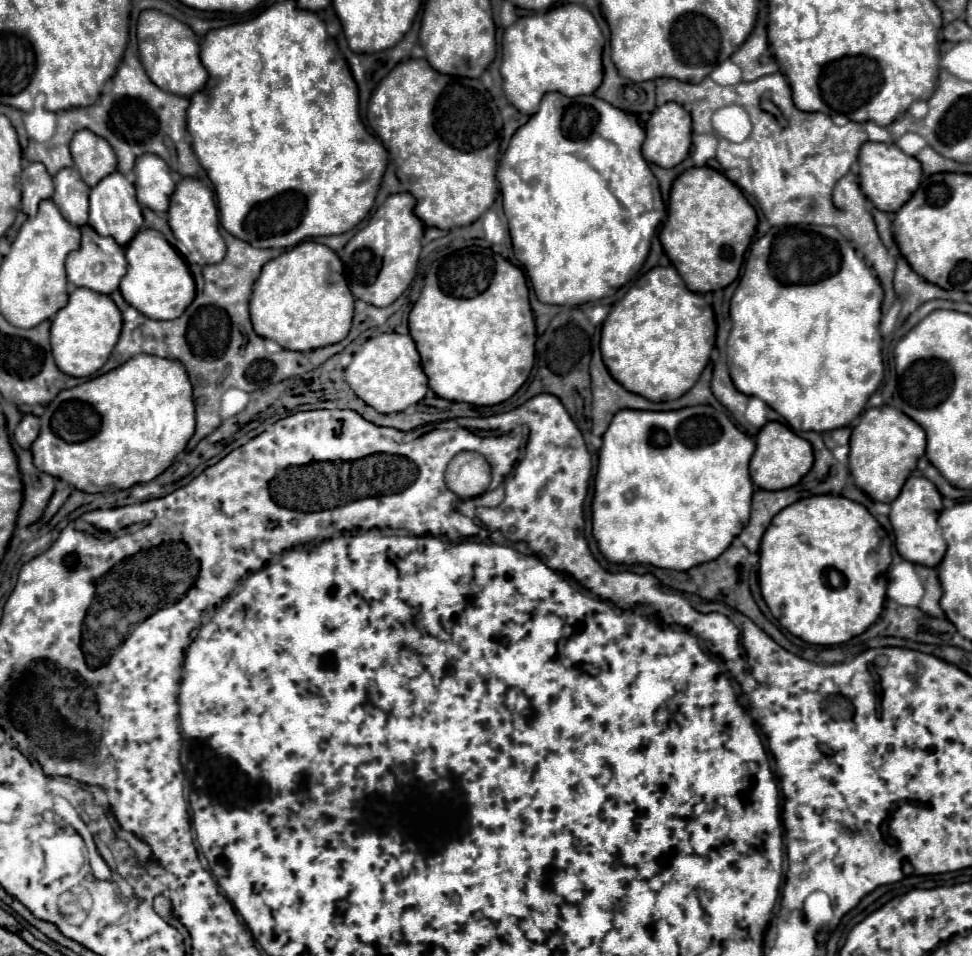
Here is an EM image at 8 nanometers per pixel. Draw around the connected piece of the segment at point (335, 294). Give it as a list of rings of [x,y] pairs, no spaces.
[[[301,242],[269,260],[257,278],[249,302],[253,330],[261,338],[277,342],[285,350],[315,350],[341,342],[353,318],[353,294],[343,278],[339,256],[317,242]]]

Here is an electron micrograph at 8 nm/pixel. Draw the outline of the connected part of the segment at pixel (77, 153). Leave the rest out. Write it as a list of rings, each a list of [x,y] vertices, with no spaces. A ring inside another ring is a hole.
[[[81,130],[71,140],[71,156],[85,184],[95,186],[117,168],[117,158],[109,142],[91,130]]]

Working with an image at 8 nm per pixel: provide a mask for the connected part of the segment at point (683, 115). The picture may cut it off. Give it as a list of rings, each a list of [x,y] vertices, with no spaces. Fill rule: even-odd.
[[[667,102],[659,106],[651,114],[645,132],[643,156],[647,162],[661,168],[673,168],[689,156],[691,116],[681,104]]]

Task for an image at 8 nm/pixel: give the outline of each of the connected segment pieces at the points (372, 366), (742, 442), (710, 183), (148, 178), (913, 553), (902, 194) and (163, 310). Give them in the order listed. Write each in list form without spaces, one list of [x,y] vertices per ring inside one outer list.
[[[379,334],[363,344],[363,350],[355,354],[353,362],[345,370],[349,388],[371,408],[381,414],[403,412],[411,404],[417,404],[427,394],[427,376],[421,370],[419,354],[411,336]]]
[[[691,406],[671,412],[619,410],[603,434],[591,502],[593,538],[605,560],[685,572],[719,558],[749,522],[753,500],[749,460],[753,448],[755,440],[713,406]]]
[[[709,166],[689,168],[673,182],[669,218],[659,232],[659,240],[687,288],[705,294],[737,280],[755,226],[757,214],[753,206],[729,178]]]
[[[145,154],[137,158],[133,172],[137,202],[153,212],[165,212],[169,208],[169,196],[175,188],[169,166],[159,156]]]
[[[911,476],[901,494],[891,502],[891,526],[895,532],[895,548],[897,552],[913,562],[913,564],[923,564],[923,566],[937,566],[943,556],[945,556],[945,540],[941,534],[941,528],[937,524],[939,512],[943,510],[941,504],[941,494],[937,492],[935,484],[931,480],[927,480],[925,476]]]
[[[865,142],[859,152],[859,166],[859,186],[863,194],[883,212],[897,212],[913,196],[921,182],[921,164],[913,156],[903,154],[895,144]]]
[[[145,228],[125,246],[127,256],[127,274],[121,278],[121,294],[125,302],[137,308],[141,314],[153,320],[173,320],[185,312],[193,302],[195,282],[189,272],[189,266],[181,254],[163,238],[161,232]]]

